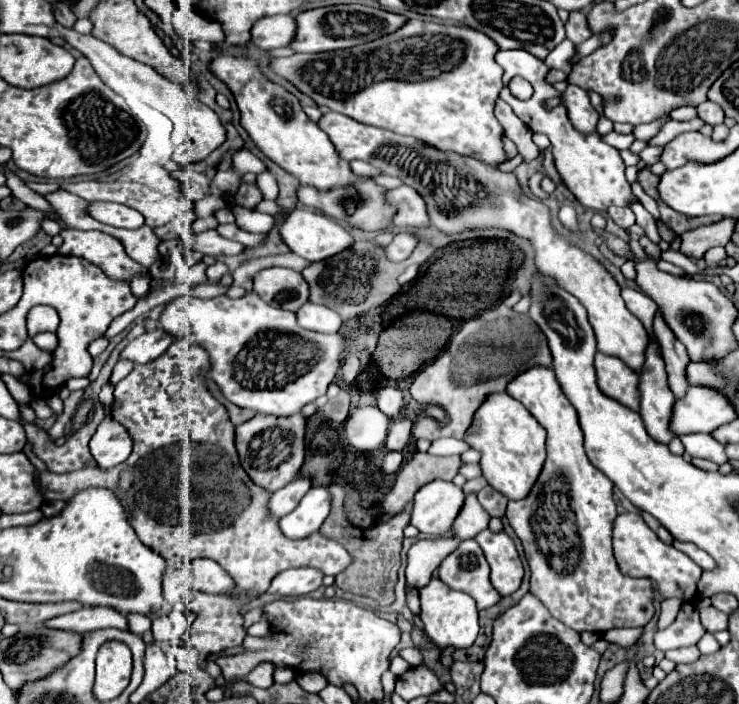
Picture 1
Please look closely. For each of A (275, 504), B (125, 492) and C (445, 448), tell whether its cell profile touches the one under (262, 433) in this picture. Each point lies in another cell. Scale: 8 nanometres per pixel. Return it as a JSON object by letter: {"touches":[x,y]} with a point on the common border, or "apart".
{"A":{"touches":[283,486]},"B":{"touches":[243,467]},"C":"apart"}

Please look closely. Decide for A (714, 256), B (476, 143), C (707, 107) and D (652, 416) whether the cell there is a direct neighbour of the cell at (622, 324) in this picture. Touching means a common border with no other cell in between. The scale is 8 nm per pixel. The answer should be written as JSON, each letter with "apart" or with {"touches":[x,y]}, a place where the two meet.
{"A":"apart","B":{"touches":[413,137]},"C":"apart","D":{"touches":[644,355]}}

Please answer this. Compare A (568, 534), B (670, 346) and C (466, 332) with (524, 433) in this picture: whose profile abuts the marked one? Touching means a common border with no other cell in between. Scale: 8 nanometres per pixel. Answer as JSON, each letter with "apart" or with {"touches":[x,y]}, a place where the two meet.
{"A":{"touches":[544,442]},"B":"apart","C":{"touches":[477,409]}}

